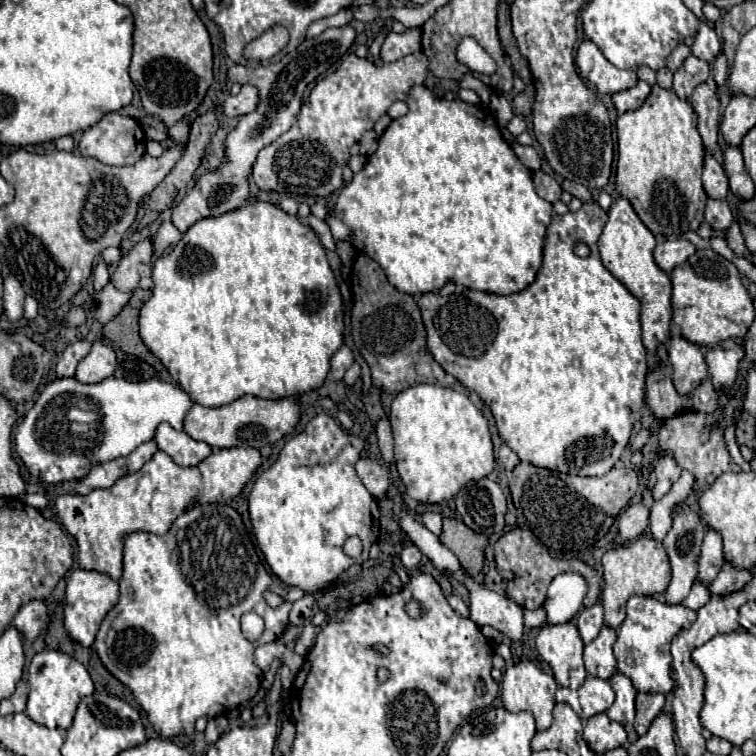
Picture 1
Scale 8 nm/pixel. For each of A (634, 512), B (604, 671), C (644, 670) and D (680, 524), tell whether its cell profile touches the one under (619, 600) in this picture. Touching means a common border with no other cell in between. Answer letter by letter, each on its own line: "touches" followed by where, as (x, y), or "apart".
A: touches (631, 540)
B: touches (609, 626)
C: touches (626, 603)
D: touches (670, 566)

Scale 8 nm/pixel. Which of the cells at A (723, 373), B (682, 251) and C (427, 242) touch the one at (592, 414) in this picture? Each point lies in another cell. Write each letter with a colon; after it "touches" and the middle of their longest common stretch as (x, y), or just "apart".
A: apart
B: apart
C: touches (529, 284)

